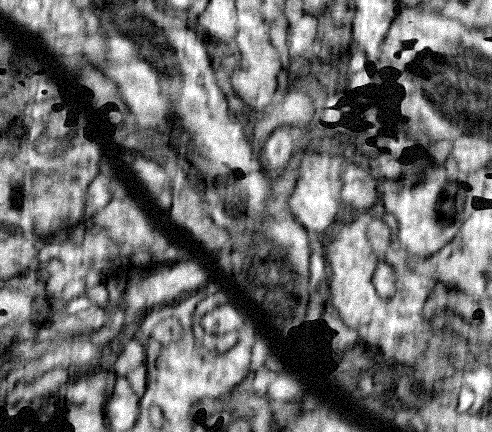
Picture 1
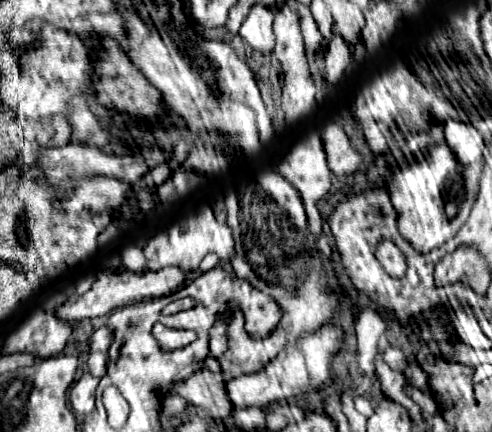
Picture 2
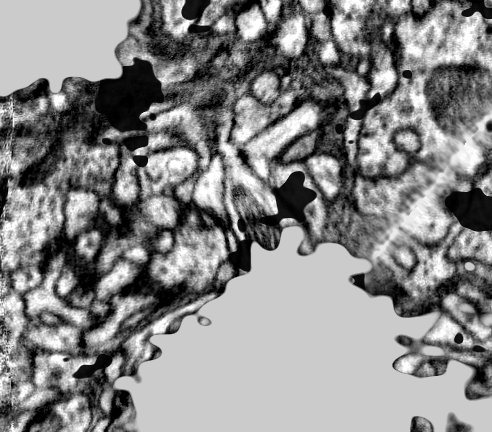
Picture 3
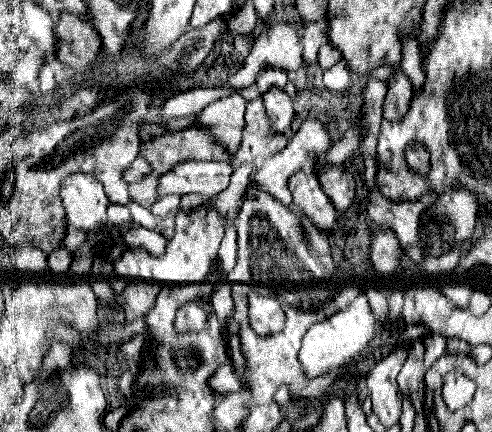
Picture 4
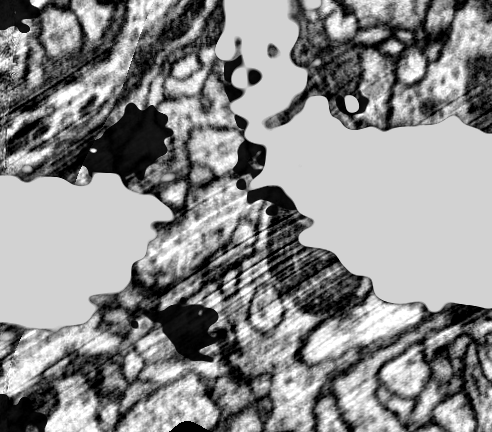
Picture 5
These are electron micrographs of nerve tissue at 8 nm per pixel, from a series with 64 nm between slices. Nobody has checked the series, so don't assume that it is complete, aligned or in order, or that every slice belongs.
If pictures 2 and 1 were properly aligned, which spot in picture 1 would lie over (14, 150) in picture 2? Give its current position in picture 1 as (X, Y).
(23, 106)

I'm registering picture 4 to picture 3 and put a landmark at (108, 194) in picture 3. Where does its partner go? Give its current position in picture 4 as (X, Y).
(117, 194)

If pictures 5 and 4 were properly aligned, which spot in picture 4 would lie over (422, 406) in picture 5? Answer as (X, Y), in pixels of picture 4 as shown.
(392, 431)

